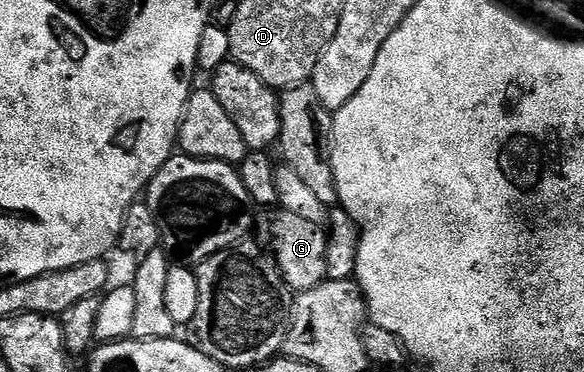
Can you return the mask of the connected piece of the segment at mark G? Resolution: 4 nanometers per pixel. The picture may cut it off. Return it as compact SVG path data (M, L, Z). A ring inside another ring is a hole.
M266 209L257 216L256 231L270 242L272 258L291 292L301 293L308 289L316 289L316 285L326 282L328 235L323 227L291 211Z

